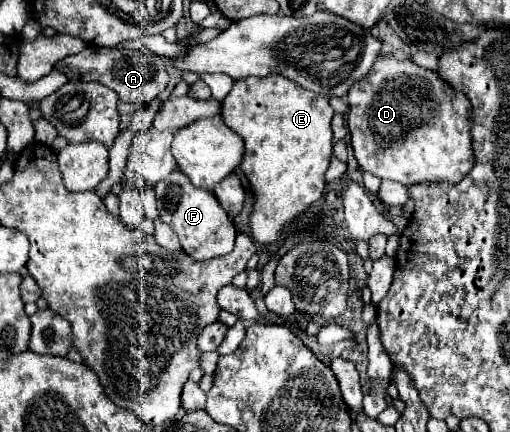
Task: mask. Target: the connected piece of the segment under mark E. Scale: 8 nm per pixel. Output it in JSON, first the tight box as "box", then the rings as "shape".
{"box":[222,74,334,244],"shape":[[[268,74],[262,78],[252,76],[240,82],[234,82],[234,88],[224,98],[222,118],[230,130],[242,136],[246,144],[246,152],[244,152],[240,168],[246,172],[250,186],[256,194],[254,212],[250,216],[250,228],[252,228],[252,236],[258,242],[264,242],[264,244],[276,242],[280,236],[280,230],[324,194],[324,188],[326,188],[324,176],[332,160],[332,144],[334,144],[334,134],[330,128],[332,114],[334,110],[328,104],[328,98],[320,94],[312,94],[310,90],[296,86],[296,82],[284,78],[282,74]]]}

